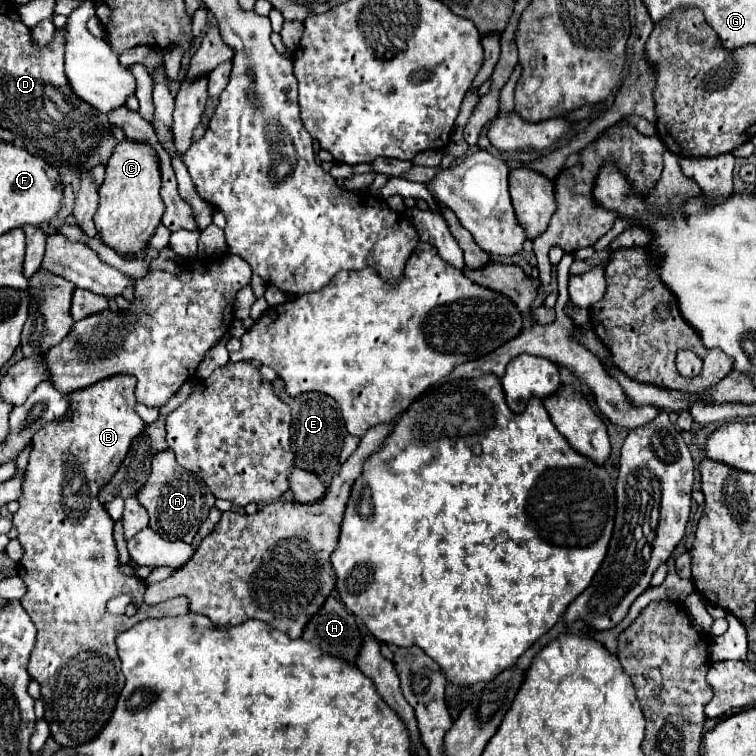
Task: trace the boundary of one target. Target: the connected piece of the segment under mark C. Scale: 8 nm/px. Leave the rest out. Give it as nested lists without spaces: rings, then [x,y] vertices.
[[[121,141],[107,163],[105,181],[99,187],[99,209],[95,213],[95,227],[101,241],[107,247],[115,249],[123,259],[143,253],[149,239],[155,235],[165,213],[159,189],[159,163],[155,163],[151,147],[139,147],[139,143],[135,141]]]

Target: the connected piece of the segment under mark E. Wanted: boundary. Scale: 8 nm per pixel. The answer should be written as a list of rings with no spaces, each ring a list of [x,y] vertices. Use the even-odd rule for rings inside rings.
[[[277,377],[273,381],[275,393],[279,397],[283,397],[283,401],[291,407],[293,411],[293,425],[291,425],[291,449],[295,453],[295,465],[307,471],[313,471],[317,475],[321,475],[325,481],[329,481],[337,469],[339,469],[339,459],[337,459],[337,451],[341,449],[343,437],[345,437],[345,429],[343,429],[343,421],[341,421],[341,411],[337,407],[337,403],[321,393],[305,393],[299,397],[291,397],[285,391],[283,381]]]

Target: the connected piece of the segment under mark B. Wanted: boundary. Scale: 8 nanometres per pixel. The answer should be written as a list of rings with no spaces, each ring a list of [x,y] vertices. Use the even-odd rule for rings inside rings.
[[[113,375],[83,391],[69,395],[73,419],[63,423],[47,423],[33,435],[33,451],[29,457],[23,495],[19,497],[19,511],[13,515],[13,527],[17,529],[17,539],[25,549],[23,559],[19,561],[19,577],[27,585],[27,593],[21,599],[23,609],[37,627],[35,647],[29,655],[29,675],[41,685],[41,697],[45,703],[45,721],[51,727],[51,737],[61,747],[77,747],[95,739],[101,729],[111,719],[117,697],[125,685],[121,673],[121,661],[115,647],[115,637],[125,629],[147,617],[167,617],[167,615],[185,615],[187,599],[173,597],[159,605],[145,605],[145,581],[137,577],[127,577],[119,571],[119,553],[113,541],[115,521],[109,517],[105,507],[97,501],[99,489],[111,479],[119,469],[119,463],[125,459],[131,441],[141,435],[147,427],[145,421],[135,413],[135,377],[133,375]],[[129,593],[139,603],[139,609],[133,617],[111,615],[107,611],[107,601],[113,595]]]

